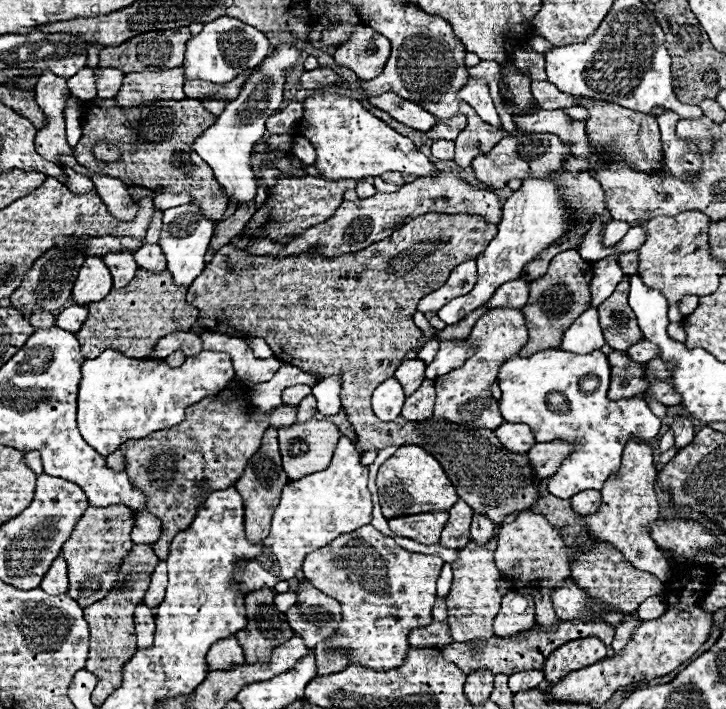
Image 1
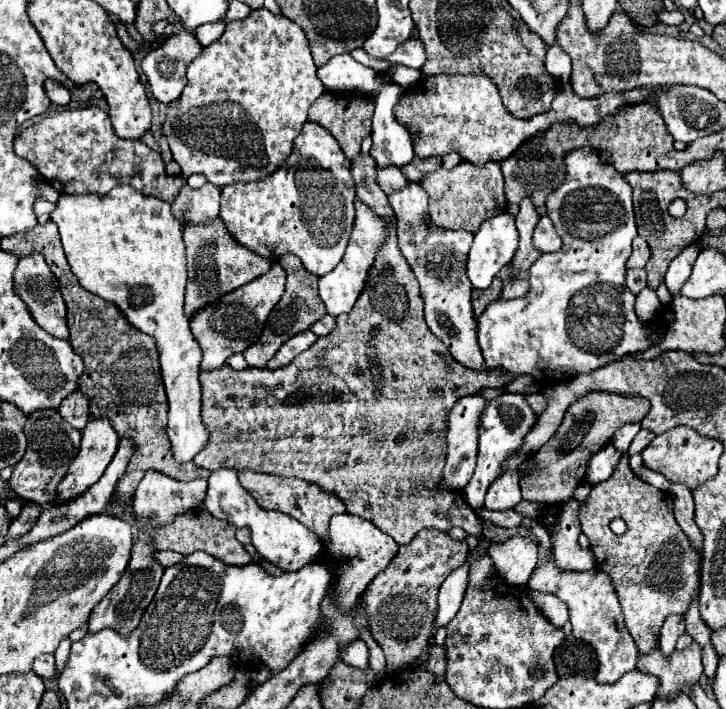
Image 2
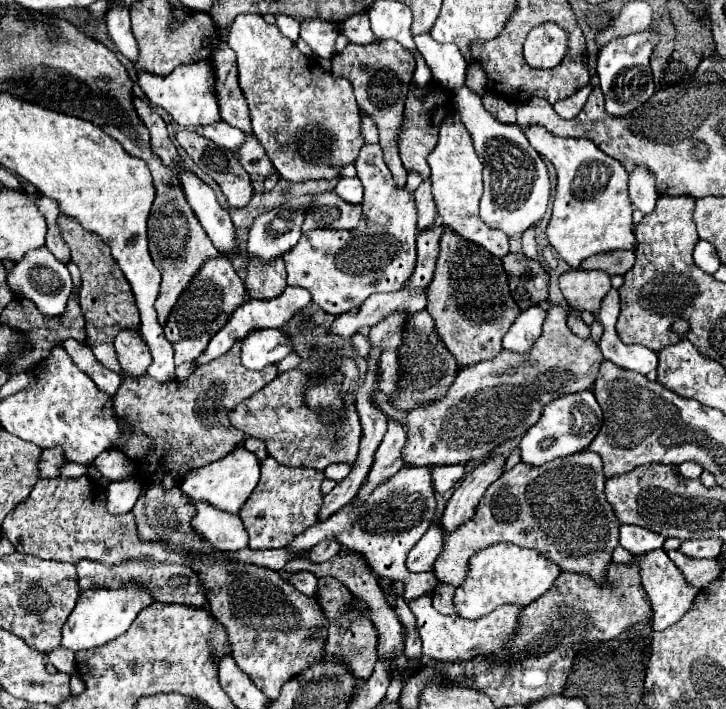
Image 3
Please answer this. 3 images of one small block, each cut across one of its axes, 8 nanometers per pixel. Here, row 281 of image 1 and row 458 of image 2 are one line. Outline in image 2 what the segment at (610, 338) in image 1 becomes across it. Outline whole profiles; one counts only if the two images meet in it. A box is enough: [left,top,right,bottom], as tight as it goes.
[580,454,700,652]

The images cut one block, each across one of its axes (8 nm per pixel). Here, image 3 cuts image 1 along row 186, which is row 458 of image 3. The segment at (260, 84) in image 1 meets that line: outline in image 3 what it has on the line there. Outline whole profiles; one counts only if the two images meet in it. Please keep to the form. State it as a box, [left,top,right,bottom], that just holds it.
[180,446,260,514]

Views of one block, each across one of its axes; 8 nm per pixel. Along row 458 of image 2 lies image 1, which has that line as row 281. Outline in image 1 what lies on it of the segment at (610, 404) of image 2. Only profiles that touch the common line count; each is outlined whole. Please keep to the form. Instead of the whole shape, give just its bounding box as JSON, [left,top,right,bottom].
[518,250,592,356]

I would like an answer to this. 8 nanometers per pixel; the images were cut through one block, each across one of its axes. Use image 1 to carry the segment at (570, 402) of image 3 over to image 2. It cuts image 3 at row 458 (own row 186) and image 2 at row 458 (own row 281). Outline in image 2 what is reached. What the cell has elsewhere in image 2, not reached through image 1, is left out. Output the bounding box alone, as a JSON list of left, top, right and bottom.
[464,392,538,510]

